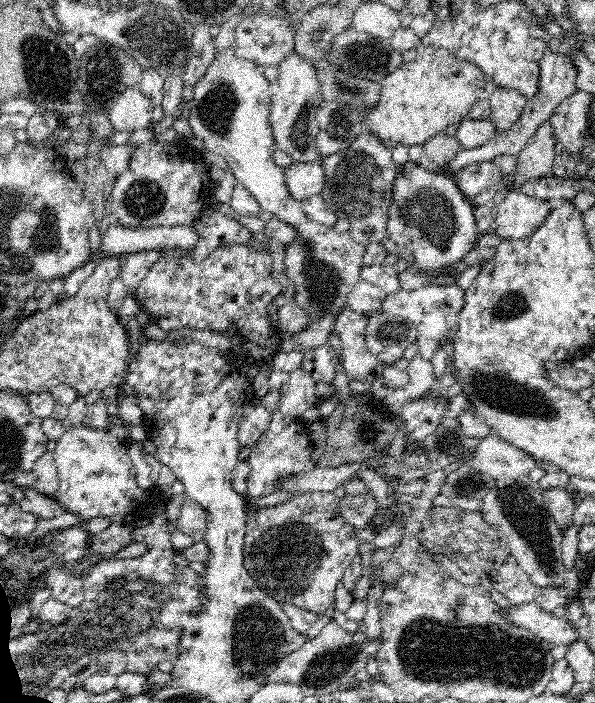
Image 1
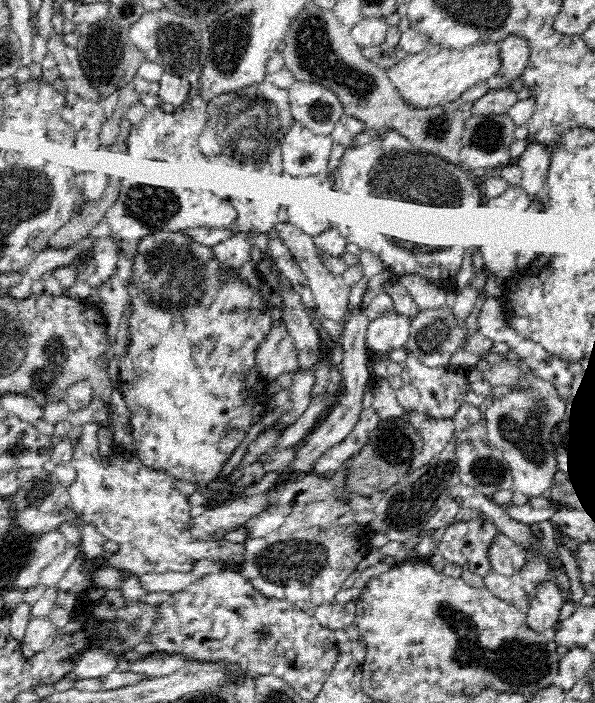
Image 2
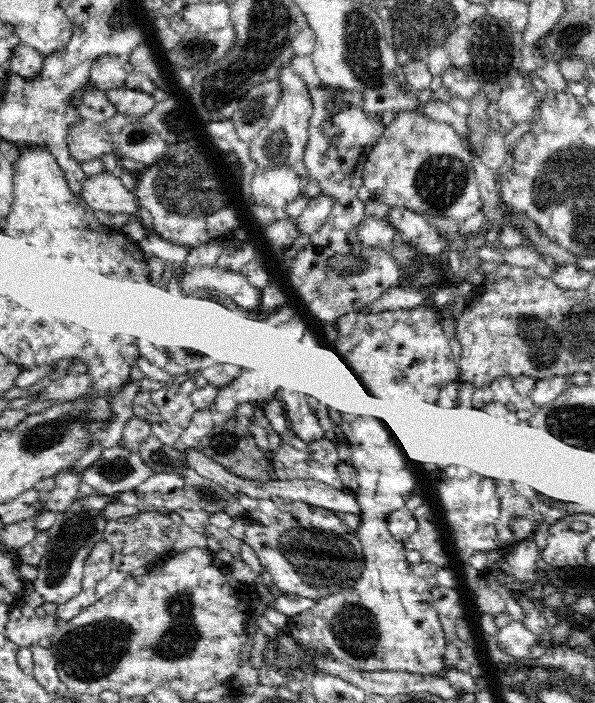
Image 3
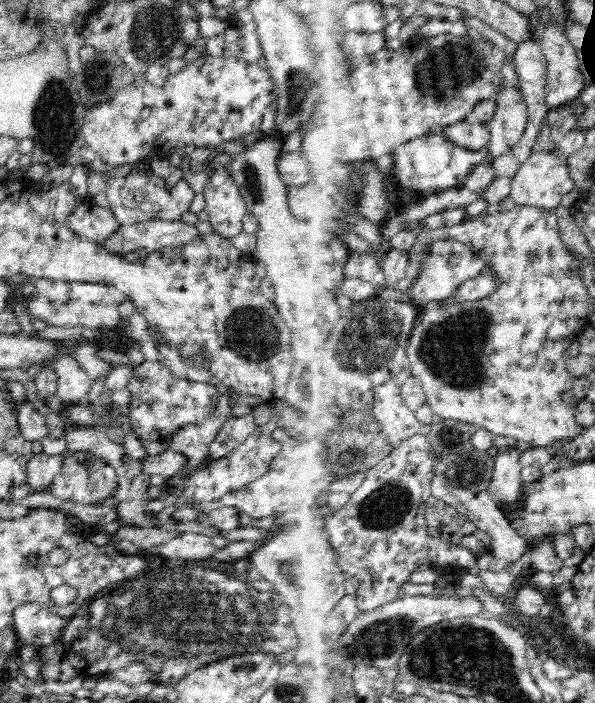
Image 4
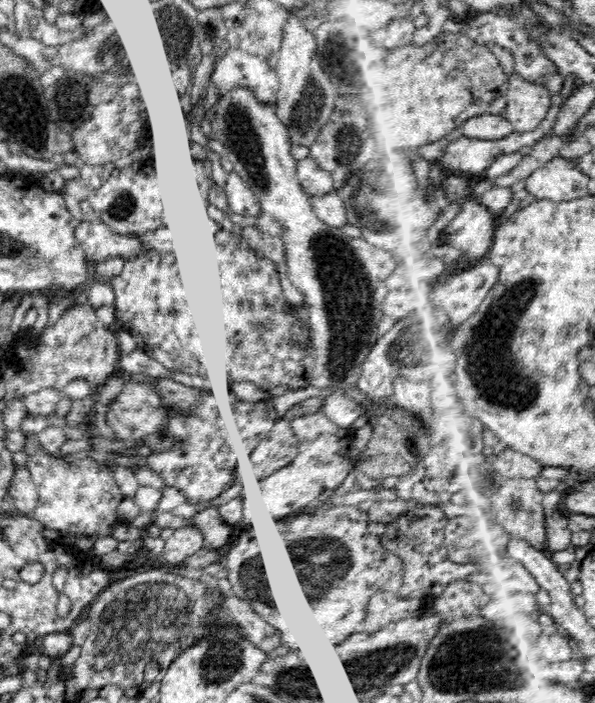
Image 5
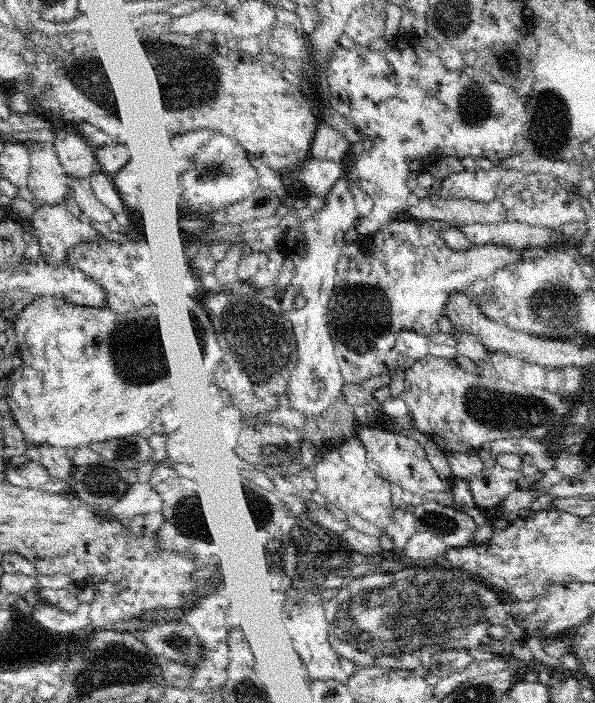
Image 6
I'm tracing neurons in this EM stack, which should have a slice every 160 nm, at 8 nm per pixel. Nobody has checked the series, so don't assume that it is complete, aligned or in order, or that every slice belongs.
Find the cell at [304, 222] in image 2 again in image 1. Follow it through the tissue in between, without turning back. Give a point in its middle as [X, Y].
[305, 179]

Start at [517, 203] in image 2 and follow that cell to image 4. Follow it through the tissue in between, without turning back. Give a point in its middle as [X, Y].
[542, 180]

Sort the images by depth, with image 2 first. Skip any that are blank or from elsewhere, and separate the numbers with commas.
2, 3, 1, 5, 4, 6

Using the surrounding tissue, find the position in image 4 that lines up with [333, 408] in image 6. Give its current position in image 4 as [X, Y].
[292, 428]

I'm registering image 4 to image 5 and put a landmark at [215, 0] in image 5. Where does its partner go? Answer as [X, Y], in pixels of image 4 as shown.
[207, 11]

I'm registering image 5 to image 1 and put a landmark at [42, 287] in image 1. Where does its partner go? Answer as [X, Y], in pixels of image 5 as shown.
[30, 290]

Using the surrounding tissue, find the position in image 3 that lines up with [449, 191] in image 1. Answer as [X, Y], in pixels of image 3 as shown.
[174, 162]

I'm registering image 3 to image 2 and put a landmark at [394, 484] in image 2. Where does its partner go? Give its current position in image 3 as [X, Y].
[223, 475]

